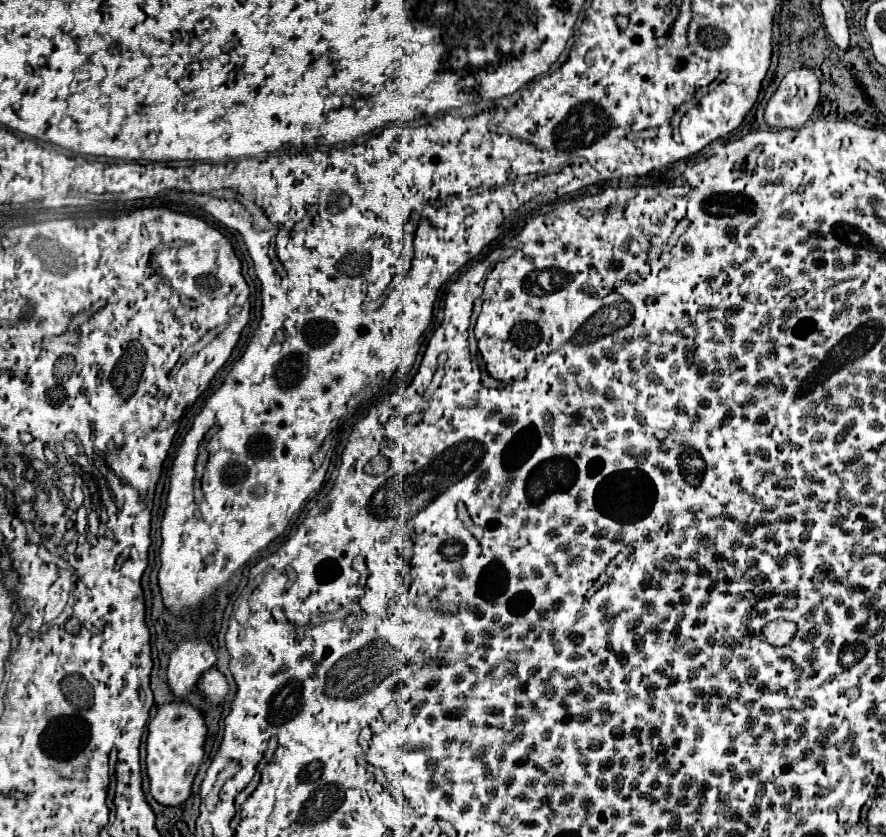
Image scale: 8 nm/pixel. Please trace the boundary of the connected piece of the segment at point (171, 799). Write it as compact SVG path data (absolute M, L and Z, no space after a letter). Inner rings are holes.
M166 702L148 724L146 740L146 766L152 796L164 806L180 806L192 790L192 780L200 768L206 742L204 714L190 702Z

